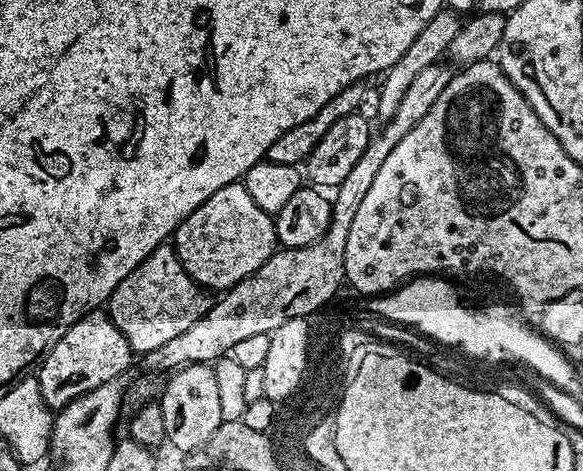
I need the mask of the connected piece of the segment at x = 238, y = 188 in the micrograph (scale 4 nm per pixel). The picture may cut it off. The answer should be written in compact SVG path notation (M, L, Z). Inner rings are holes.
M237 181L218 189L206 201L202 201L202 205L198 205L198 209L194 209L194 213L190 213L186 221L182 221L182 225L176 229L174 246L176 255L194 282L205 289L223 293L253 275L274 254L278 247L276 225L273 216L254 205L254 197L246 193L243 182Z

